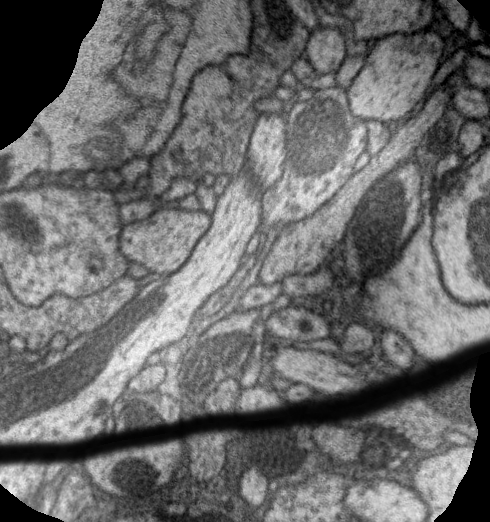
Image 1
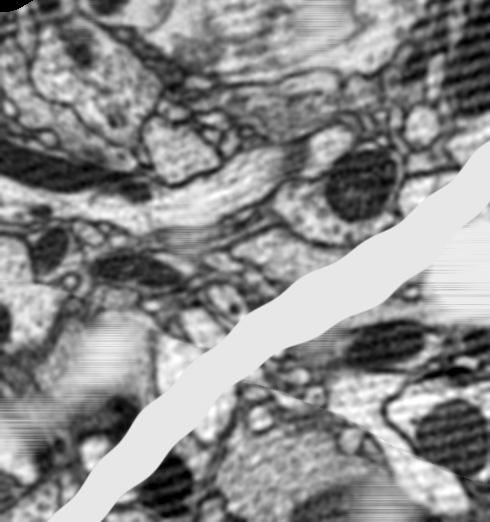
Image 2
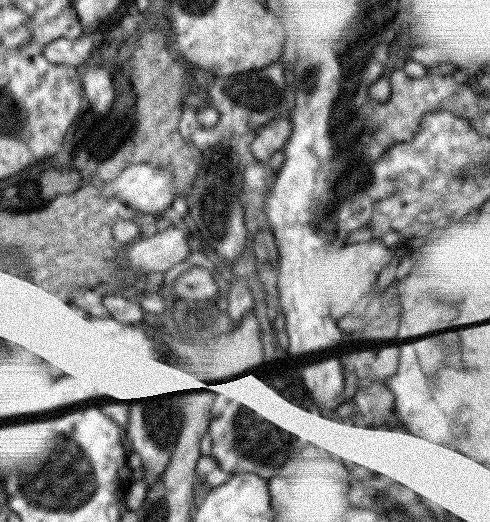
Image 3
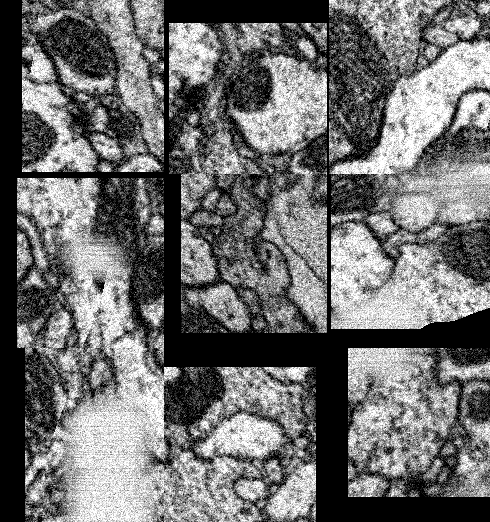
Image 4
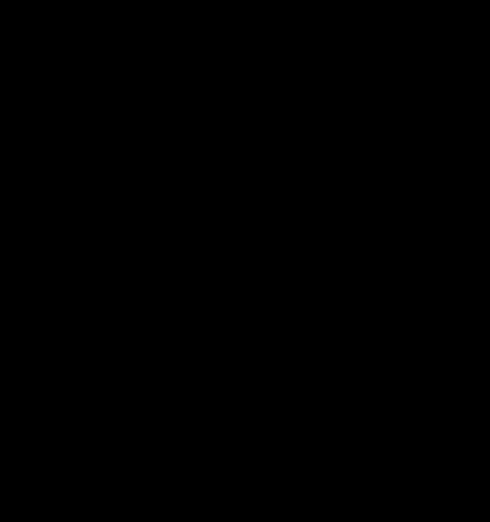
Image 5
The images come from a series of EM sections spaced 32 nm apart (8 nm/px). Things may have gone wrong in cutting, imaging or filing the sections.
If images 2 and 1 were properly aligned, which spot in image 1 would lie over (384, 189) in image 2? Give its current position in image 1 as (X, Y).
(338, 120)

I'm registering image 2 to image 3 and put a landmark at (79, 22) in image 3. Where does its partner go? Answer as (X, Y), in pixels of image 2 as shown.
(43, 481)

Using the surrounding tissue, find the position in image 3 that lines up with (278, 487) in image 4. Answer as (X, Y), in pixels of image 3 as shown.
(147, 237)

